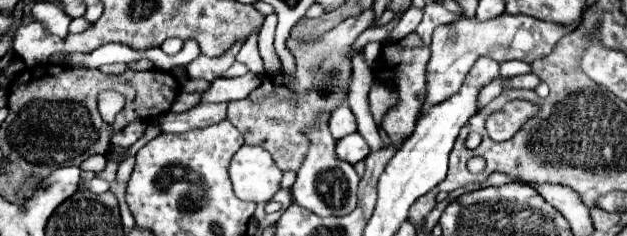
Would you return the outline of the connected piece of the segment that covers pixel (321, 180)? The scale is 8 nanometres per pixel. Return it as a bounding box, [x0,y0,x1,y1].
[291,115,359,217]

